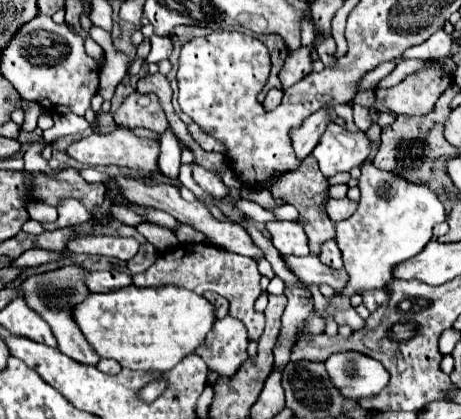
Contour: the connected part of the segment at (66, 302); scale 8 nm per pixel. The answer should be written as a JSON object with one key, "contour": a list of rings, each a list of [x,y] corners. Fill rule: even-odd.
{"contour":[[[68,265],[50,273],[42,273],[42,275],[32,275],[22,283],[22,289],[26,293],[26,305],[30,309],[34,309],[52,329],[54,337],[58,339],[60,351],[84,365],[96,365],[100,361],[100,357],[96,357],[96,353],[92,353],[92,347],[88,345],[88,341],[84,341],[84,335],[80,333],[78,325],[72,321],[70,313],[72,313],[72,305],[84,301],[84,297],[88,297],[88,289],[84,289],[84,277],[88,275],[88,271],[84,271],[82,267],[76,265]]]}

